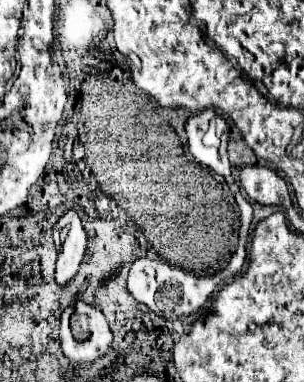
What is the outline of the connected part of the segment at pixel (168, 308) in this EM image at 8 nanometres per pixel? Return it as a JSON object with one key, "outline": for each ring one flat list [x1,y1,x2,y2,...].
{"outline":[[242,224,242,234,240,234,240,244,236,252,232,255,230,264,226,270,212,274,212,276,194,276,192,272,186,272,182,268,176,268,172,264,160,262,160,260,150,260,150,258,138,258,128,274,128,290,130,294,146,304,156,316,172,320,172,318,180,318,180,316,192,316,196,314,200,308,204,308,204,304,210,300,210,296,214,294,214,290,218,290,220,284,226,282,226,278,234,278,240,273,246,258,246,246,244,246,244,224]]}

